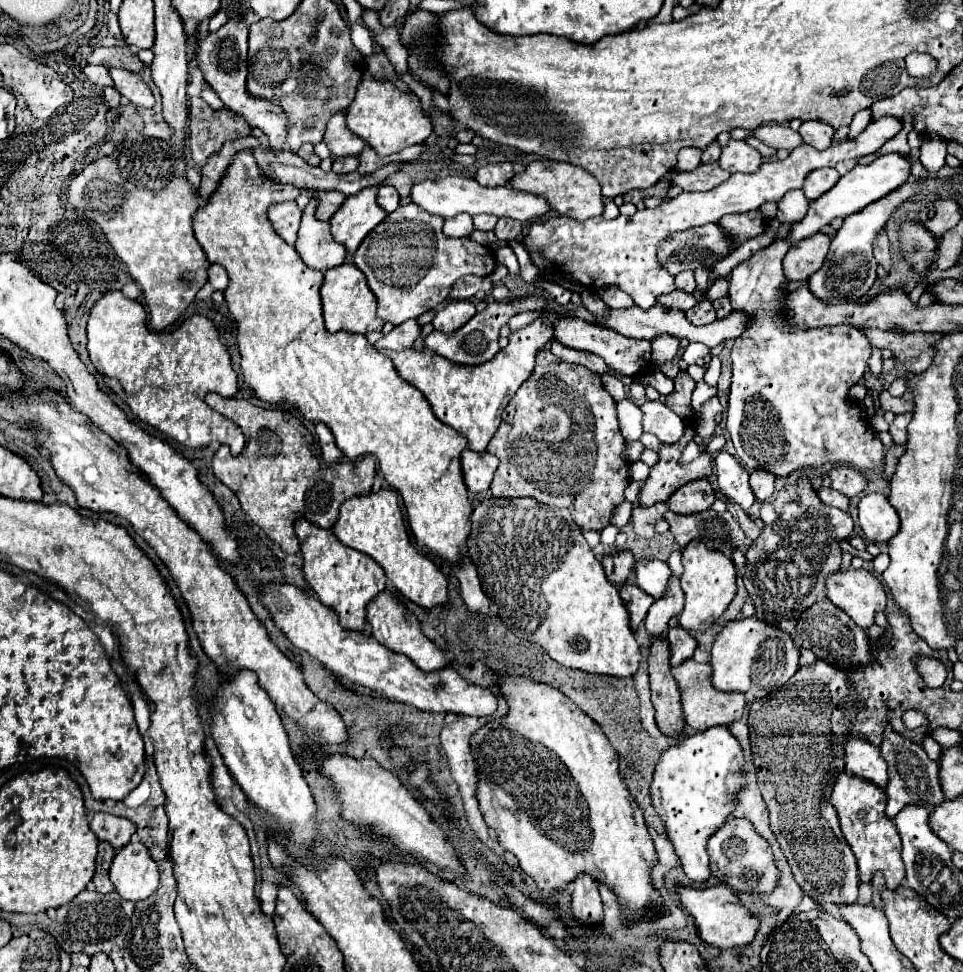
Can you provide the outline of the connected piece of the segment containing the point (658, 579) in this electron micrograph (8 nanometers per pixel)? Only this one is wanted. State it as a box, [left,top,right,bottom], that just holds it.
[635,560,671,598]

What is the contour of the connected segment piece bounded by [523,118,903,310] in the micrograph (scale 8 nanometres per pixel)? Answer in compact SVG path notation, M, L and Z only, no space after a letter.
M879 118L877 122L871 122L857 140L831 144L823 152L811 148L809 144L801 144L789 154L789 158L767 160L753 174L733 174L729 180L707 192L681 192L677 198L661 202L655 208L637 210L633 216L621 214L613 220L597 216L589 218L589 222L575 222L565 216L547 218L545 222L531 224L529 234L523 238L523 246L529 254L539 252L549 264L557 266L581 284L591 288L615 286L627 292L639 308L649 310L651 306L655 306L657 296L675 290L673 276L665 268L661 268L661 262L657 258L657 248L661 242L665 242L665 238L673 238L675 232L687 230L691 226L703 226L707 222L721 220L727 214L757 210L763 202L777 202L787 190L801 188L807 172L835 166L841 160L873 154L901 128L903 126L897 118Z

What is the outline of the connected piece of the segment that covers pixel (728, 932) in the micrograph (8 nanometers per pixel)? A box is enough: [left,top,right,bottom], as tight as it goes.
[677,884,759,950]

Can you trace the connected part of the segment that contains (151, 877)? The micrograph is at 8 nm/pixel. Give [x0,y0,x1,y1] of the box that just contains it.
[109,840,159,900]

